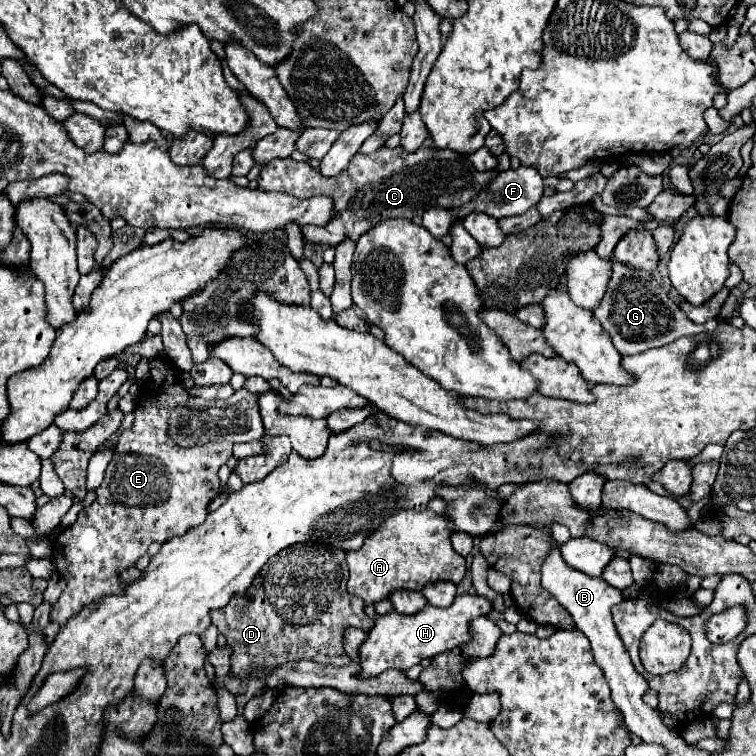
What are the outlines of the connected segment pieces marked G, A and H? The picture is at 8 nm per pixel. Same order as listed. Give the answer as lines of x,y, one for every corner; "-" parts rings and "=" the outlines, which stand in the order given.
612,261
612,263
614,263
614,273
608,285
608,293
604,295
604,301
600,301
600,307
596,307
594,317
610,333
614,347
618,349
622,357
644,353
654,347
664,347
676,341
678,337
690,337
702,331
716,329
718,325
716,319
710,319
704,325
692,323
650,273
628,269
626,265
620,265
618,261
=
400,509
400,511
396,511
392,517
388,517
388,521
384,521
384,525
380,525
368,537
368,541
364,541
364,545
358,551
346,553
346,563
350,569
348,591
352,595
362,597
366,605
372,605
372,603
378,603
380,599
386,599
396,589
420,591
426,583
434,583
434,581
450,581
450,583
458,585
466,575
466,559
452,549
450,535
452,535
452,527
444,515
436,515
430,509
424,509
424,511
=
466,593
466,595
456,595
450,607
426,605
426,609
414,615
400,615
396,611
390,611
386,615
376,615
374,627
370,629
368,639
364,641
360,649
362,675
376,677
386,669
404,671
404,669
410,669
412,665
418,665
422,659
432,659
438,653
460,647
462,643
472,641
470,623
480,615
490,615
492,611
494,611
494,605
490,599

